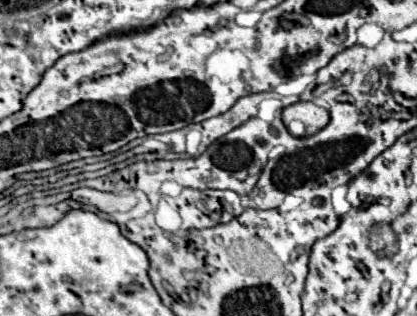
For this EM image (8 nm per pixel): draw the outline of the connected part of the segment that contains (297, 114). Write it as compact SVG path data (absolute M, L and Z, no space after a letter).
M299 101L295 105L289 105L283 111L285 125L293 119L299 119L305 125L307 135L315 135L317 131L321 131L329 123L329 113L327 113L327 109L323 109L311 101Z

